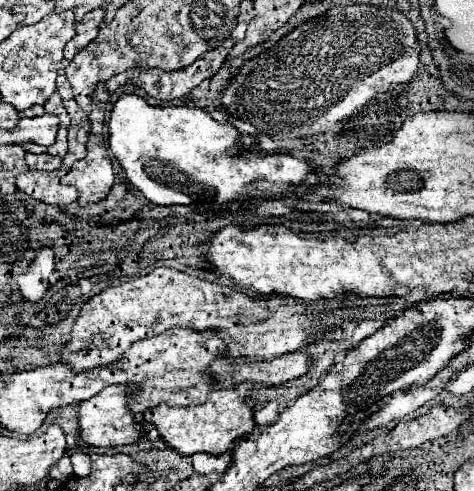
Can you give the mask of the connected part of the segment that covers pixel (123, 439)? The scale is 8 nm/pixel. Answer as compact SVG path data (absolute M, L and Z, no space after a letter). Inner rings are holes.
M107 386L101 394L81 402L79 406L79 444L81 446L97 446L97 448L115 448L123 444L133 444L147 432L147 424L143 422L141 414L131 414L125 406L127 402L127 386ZM139 418L139 420L137 420Z

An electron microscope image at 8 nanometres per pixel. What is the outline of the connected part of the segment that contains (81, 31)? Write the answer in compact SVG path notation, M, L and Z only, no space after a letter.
M93 10L91 14L85 14L85 18L81 22L77 22L77 36L65 46L65 58L73 58L77 52L81 52L81 48L85 48L93 36L97 36L99 32L99 24L103 22L103 10Z

